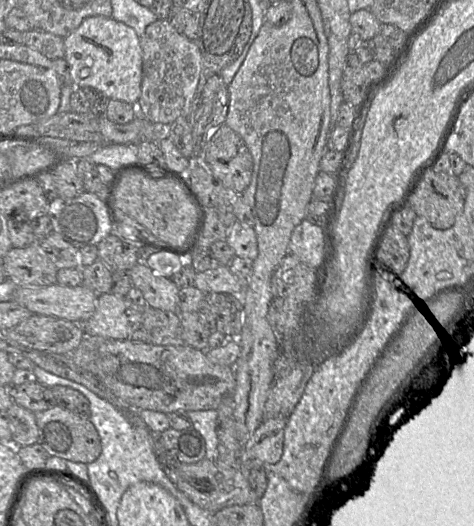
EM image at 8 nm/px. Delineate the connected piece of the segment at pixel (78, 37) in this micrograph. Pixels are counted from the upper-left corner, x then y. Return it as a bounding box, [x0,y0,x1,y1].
[64,16,142,105]

